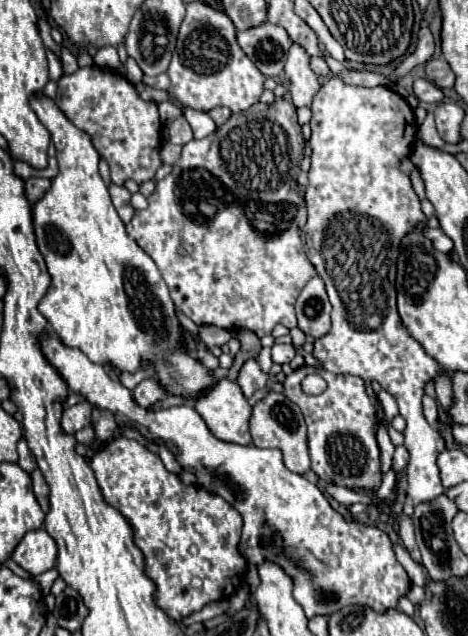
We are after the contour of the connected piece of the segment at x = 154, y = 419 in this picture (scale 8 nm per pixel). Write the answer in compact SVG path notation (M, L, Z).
M53 336L43 338L43 352L49 358L49 362L61 372L71 392L79 392L85 396L85 400L91 400L93 406L113 412L117 420L135 426L139 432L143 432L143 436L161 438L167 444L167 448L175 454L179 464L197 476L197 486L201 486L211 494L221 496L243 516L243 536L239 542L239 552L245 556L249 564L257 564L257 566L261 566L263 562L279 564L285 570L285 574L291 576L293 596L303 606L307 618L331 616L333 612L339 612L341 608L351 604L369 606L375 612L387 612L391 608L397 608L399 598L407 594L411 582L405 568L395 558L389 536L377 526L367 526L353 518L345 518L343 514L333 510L327 498L323 496L323 492L315 484L311 484L301 474L287 470L279 450L263 450L257 446L223 442L209 432L207 424L195 412L195 408L185 404L159 412L149 412L139 408L133 402L131 390L127 390L121 382L111 380L101 364L93 364L81 350L69 348Z

